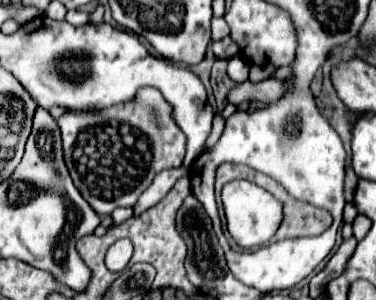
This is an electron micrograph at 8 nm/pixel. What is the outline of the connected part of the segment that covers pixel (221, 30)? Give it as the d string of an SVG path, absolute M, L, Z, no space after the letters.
M213 17L211 31L213 31L213 39L221 39L221 37L225 37L229 33L229 27L227 27L223 17Z

